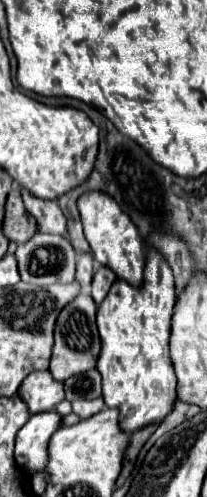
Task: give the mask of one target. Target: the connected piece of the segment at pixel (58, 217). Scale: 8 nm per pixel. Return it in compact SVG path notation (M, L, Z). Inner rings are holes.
M20 188L22 200L26 204L26 210L38 220L38 230L48 234L66 234L66 218L58 206L58 202L52 200L40 200L32 198L28 190Z

